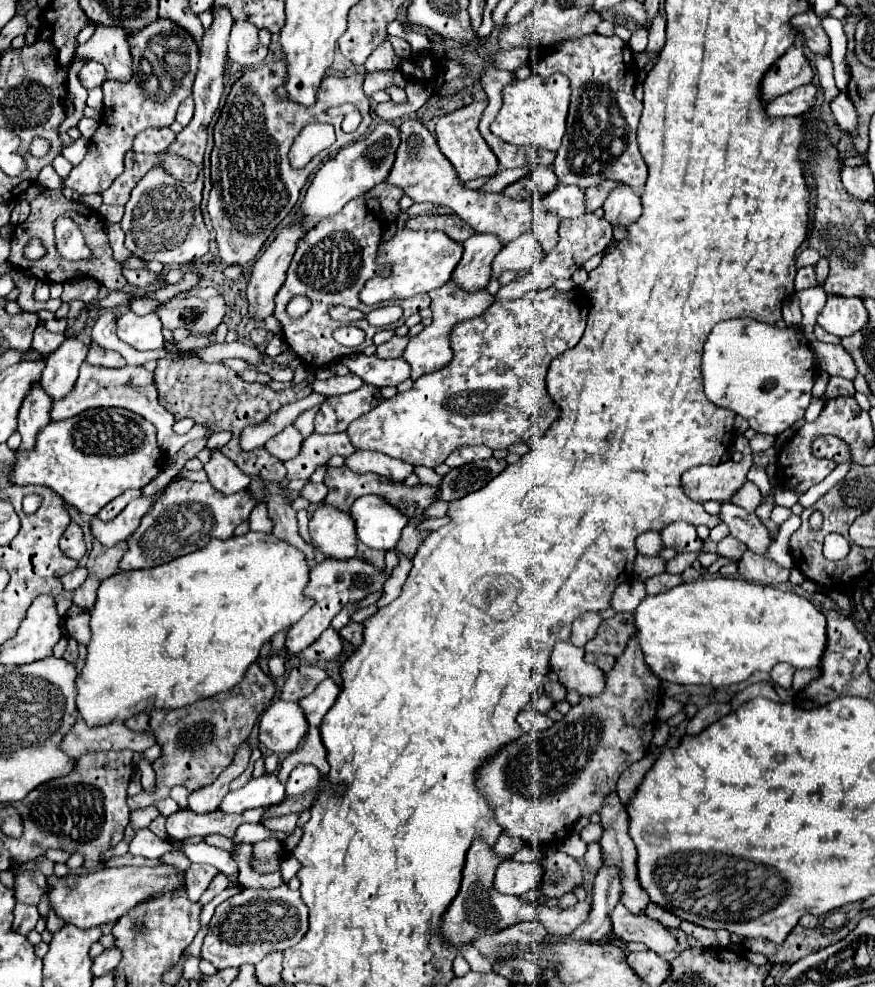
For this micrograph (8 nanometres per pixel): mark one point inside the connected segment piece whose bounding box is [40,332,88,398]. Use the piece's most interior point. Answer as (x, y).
(61, 370)

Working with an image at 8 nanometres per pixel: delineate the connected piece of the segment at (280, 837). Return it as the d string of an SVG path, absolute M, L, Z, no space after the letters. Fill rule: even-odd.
M258 822L258 824L242 824L242 826L238 826L238 832L236 832L234 842L256 844L256 842L260 842L260 840L264 840L264 838L276 838L279 842L283 842L288 837L289 834L266 830L266 828Z

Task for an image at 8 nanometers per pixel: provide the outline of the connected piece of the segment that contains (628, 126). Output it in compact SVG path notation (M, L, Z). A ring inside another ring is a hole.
M600 34L560 40L548 48L546 56L534 56L528 64L540 76L560 72L570 80L572 94L566 134L554 160L554 174L560 182L586 190L604 180L628 182L632 178L630 166L646 166L636 142L636 128L642 114L642 102L634 98L636 62L626 42L618 36L606 38Z

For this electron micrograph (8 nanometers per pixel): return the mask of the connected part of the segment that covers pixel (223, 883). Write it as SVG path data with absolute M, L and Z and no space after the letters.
M218 872L218 874L212 878L212 882L210 882L210 886L206 888L206 892L200 896L200 902L202 902L202 904L208 904L208 902L210 902L216 894L220 894L226 886L228 886L228 876L222 874L222 872Z

